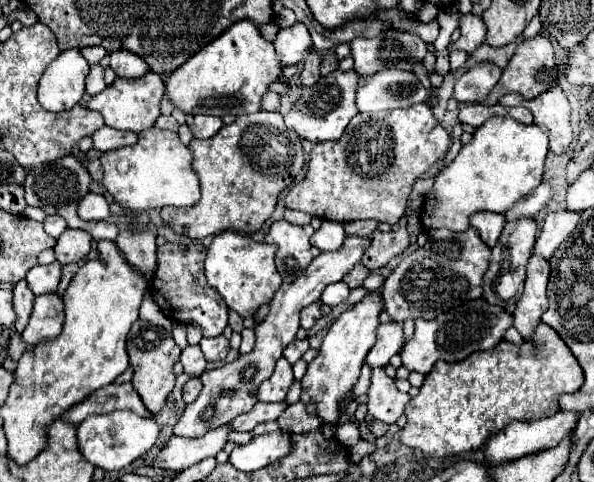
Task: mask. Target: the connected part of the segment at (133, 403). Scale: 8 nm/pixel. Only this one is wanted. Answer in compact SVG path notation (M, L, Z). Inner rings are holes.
M124 382L124 384L108 384L96 392L92 392L90 396L86 396L82 402L74 404L70 410L66 410L60 418L64 422L72 422L74 426L82 424L82 420L86 420L88 416L94 414L108 414L114 410L132 410L138 416L146 416L152 418L152 414L146 410L146 406L142 404L138 392L134 392L132 382Z

